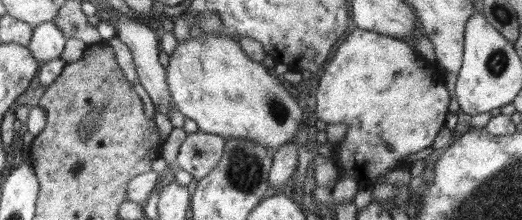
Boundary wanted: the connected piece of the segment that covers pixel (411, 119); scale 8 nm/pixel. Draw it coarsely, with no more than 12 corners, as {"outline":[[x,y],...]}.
{"outline":[[360,28],[321,76],[318,121],[349,126],[338,180],[373,187],[431,147],[440,68]]}

